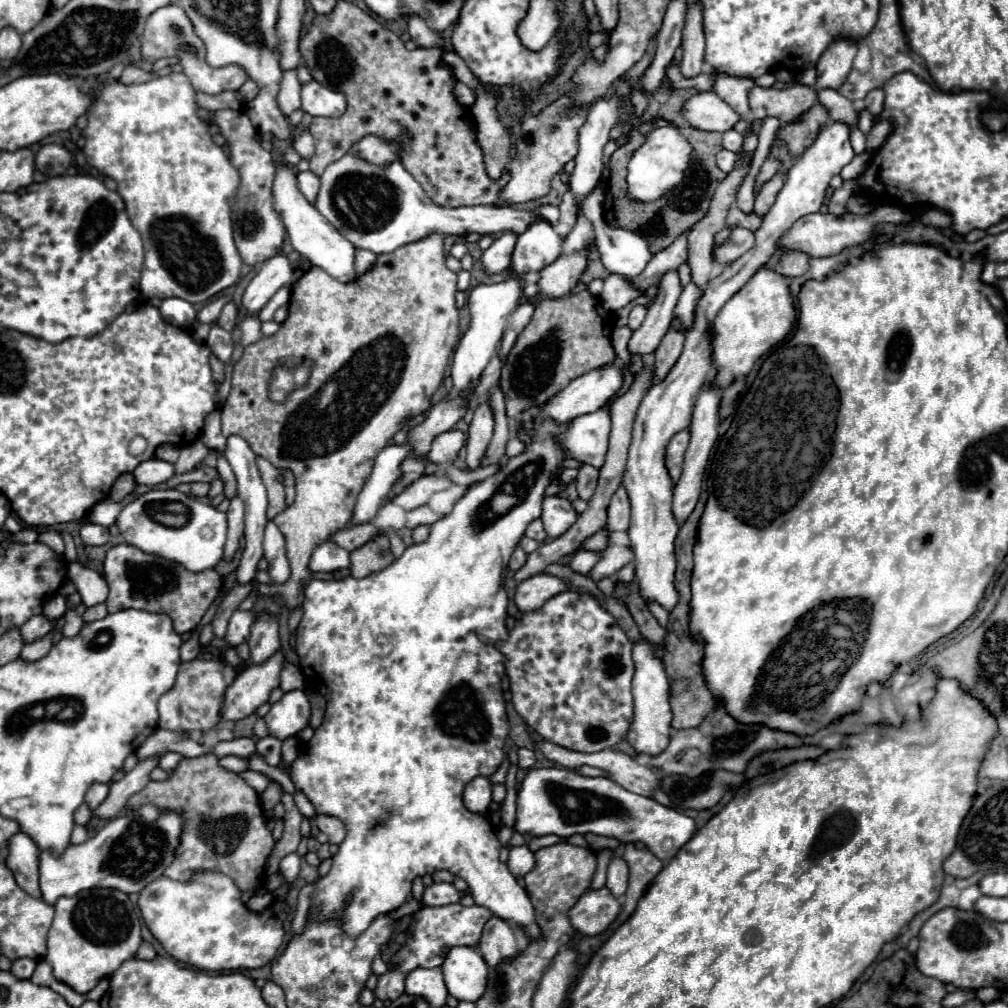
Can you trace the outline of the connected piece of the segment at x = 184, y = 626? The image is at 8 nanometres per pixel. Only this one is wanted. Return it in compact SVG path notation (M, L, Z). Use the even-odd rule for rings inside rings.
M118 543L106 551L104 579L110 589L106 599L108 613L116 613L122 609L164 613L172 619L174 631L178 635L196 629L196 625L208 611L210 603L216 599L216 595L222 589L222 577L216 573L216 569L192 573L176 561L168 561L164 557L144 553L128 543Z

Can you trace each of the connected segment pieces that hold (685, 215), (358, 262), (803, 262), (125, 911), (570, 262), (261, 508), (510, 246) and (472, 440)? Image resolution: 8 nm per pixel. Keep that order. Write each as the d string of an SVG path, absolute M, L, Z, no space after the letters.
M684 127L680 129L688 141L694 147L694 161L686 173L686 179L682 181L680 187L672 189L668 195L664 195L658 201L652 203L638 203L638 201L630 201L626 199L626 163L632 157L632 153L644 143L646 135L640 135L636 129L632 129L630 133L630 141L622 147L618 147L612 157L610 157L610 169L612 175L608 179L608 187L606 187L606 201L604 201L604 221L612 227L620 227L620 229L628 229L634 233L640 233L640 237L644 237L648 241L648 247L652 249L652 253L658 253L662 249L666 249L680 233L688 231L696 221L700 221L704 217L704 213L708 211L712 193L716 191L718 183L726 177L718 167L716 167L716 153L722 149L722 135L720 133L708 133L708 131L698 131L692 127Z
M356 249L356 257L354 257L354 267L356 267L356 275L366 273L376 261L376 255L372 251L366 249Z
M782 249L782 255L774 265L774 269L786 277L798 277L808 271L808 261L810 257L806 253L784 253Z
M88 889L74 897L60 897L48 931L44 961L52 965L54 977L76 993L92 991L100 979L110 977L120 963L136 957L142 943L140 917L128 895L116 889Z
M580 249L572 255L564 255L556 259L552 265L548 265L544 271L540 271L538 287L540 293L546 297L564 297L570 289L576 287L580 281L580 275L584 273L588 263L588 251Z
M228 437L228 443L226 443L226 449L224 449L224 457L228 459L230 467L234 469L236 473L236 479L238 479L238 497L246 503L246 531L244 531L244 539L246 539L246 547L244 547L244 553L242 553L242 559L240 559L240 565L236 569L236 581L238 583L248 583L254 579L256 575L256 565L258 561L262 559L262 537L264 537L264 527L268 523L268 517L266 517L266 505L268 505L268 499L266 499L266 489L262 485L262 479L260 479L260 471L256 467L256 455L252 453L248 441L244 441L242 437Z
M504 233L496 237L496 241L484 251L482 255L482 265L486 267L488 273L502 273L510 267L510 257L516 245L516 233Z
M486 401L474 409L474 419L472 419L470 429L468 429L466 463L470 469L476 469L480 465L480 461L488 449L488 443L492 439L492 433L494 433L494 413Z

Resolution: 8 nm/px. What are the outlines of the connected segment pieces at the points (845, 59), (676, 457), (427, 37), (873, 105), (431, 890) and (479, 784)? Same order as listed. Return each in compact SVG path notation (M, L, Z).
M846 39L834 41L820 57L816 65L816 91L820 89L840 89L844 77L852 71L852 59L858 51L858 45Z
M680 431L676 433L670 443L668 443L668 449L666 449L666 467L670 471L670 477L672 481L676 483L680 479L680 473L682 473L682 461L684 461L684 451L688 449L688 431Z
M410 15L408 17L408 33L412 37L412 41L416 43L416 47L424 47L424 49L442 49L444 47L444 37L442 33L436 33L432 31L424 19L416 17L416 15Z
M872 89L872 93L868 93L868 97L864 97L864 101L866 101L866 109L870 109L872 117L878 117L884 107L884 91Z
M432 883L424 889L424 895L420 899L422 907L438 907L438 905L450 905L458 903L460 893L454 889L452 883Z
M474 777L464 787L464 805L474 813L486 813L492 801L492 783L488 777Z

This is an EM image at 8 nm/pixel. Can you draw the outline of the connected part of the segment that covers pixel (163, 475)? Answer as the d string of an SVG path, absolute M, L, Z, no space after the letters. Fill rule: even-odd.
M148 459L134 469L134 479L136 479L138 485L154 487L154 485L168 481L174 473L176 471L174 471L172 463L166 463L166 461L160 461L160 459Z

